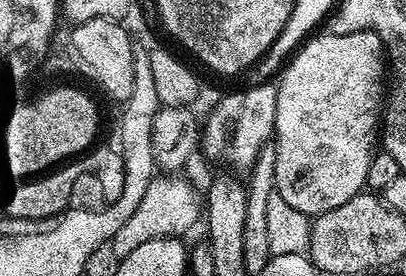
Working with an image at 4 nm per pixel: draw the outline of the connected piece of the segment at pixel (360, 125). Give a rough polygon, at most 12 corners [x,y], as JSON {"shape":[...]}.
{"shape":[[310,37],[276,83],[275,176],[331,212],[366,189],[387,55]]}

